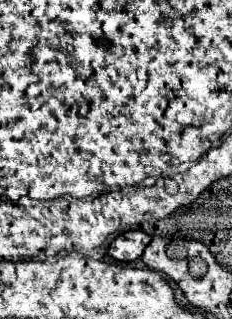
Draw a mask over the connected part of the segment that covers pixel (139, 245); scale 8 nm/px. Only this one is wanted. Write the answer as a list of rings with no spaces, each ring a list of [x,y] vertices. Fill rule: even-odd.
[[[132,230],[120,234],[108,248],[108,254],[118,262],[132,262],[142,256],[144,248],[148,246],[150,236],[142,230]]]

